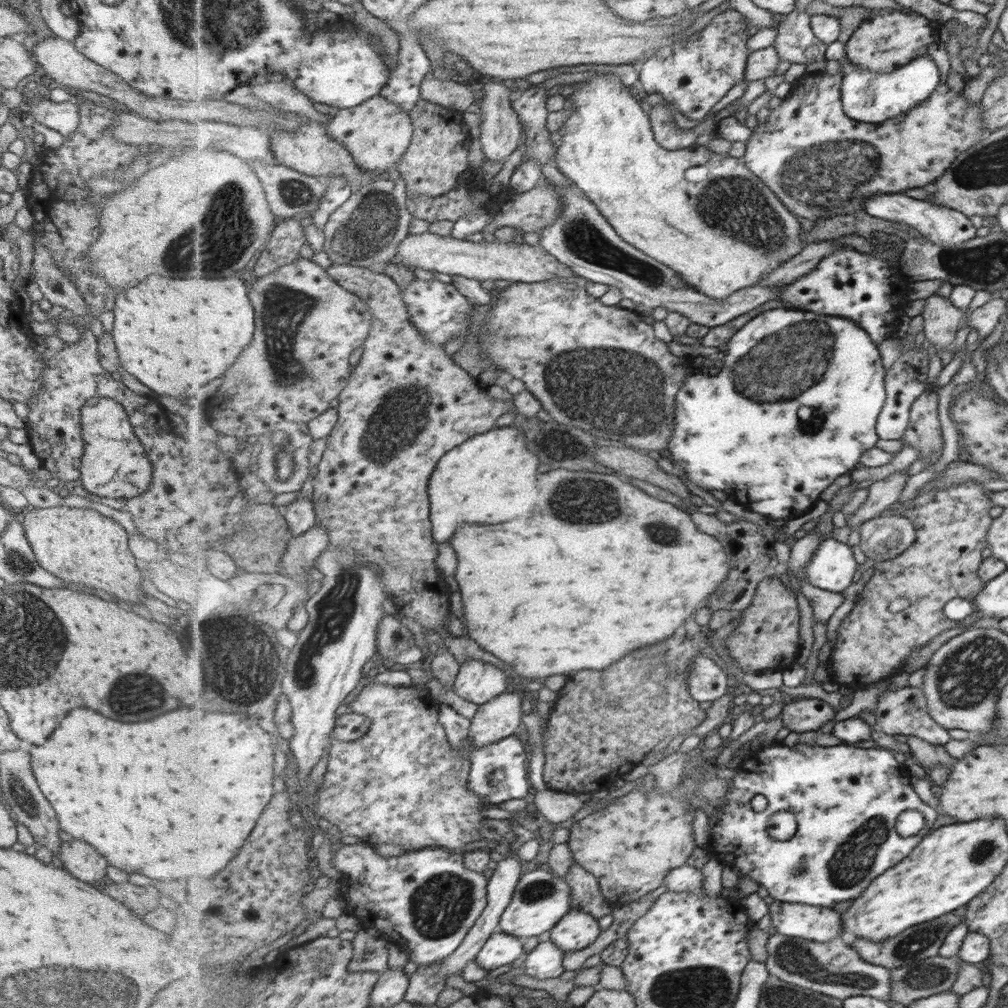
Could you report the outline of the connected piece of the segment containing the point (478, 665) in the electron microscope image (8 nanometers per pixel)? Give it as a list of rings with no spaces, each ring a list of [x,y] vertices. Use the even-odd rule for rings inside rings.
[[[472,659],[460,667],[453,687],[465,700],[481,706],[505,693],[508,682],[508,671],[503,671],[491,663]]]

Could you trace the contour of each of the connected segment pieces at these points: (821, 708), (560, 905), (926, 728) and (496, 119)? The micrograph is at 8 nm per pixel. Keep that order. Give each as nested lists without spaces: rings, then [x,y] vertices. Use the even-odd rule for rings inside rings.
[[[802,698],[783,707],[780,718],[782,726],[795,733],[817,731],[823,724],[835,718],[833,706],[819,699]]]
[[[539,867],[520,878],[511,904],[503,913],[500,931],[522,939],[551,932],[552,928],[569,914],[572,904],[573,895],[569,881],[547,867]]]
[[[904,686],[903,688],[893,691],[885,690],[884,693],[877,698],[877,704],[873,711],[875,715],[875,725],[873,731],[883,732],[886,735],[903,735],[903,736],[916,736],[921,740],[925,740],[929,744],[943,745],[950,738],[947,729],[941,728],[933,722],[926,711],[924,704],[924,695],[922,690],[917,686]]]
[[[478,78],[478,80],[482,82],[483,95],[483,102],[480,104],[481,114],[483,114],[480,142],[486,159],[503,163],[507,156],[511,156],[517,150],[521,142],[521,134],[523,134],[521,132],[523,123],[512,106],[514,93],[495,78],[489,80]]]

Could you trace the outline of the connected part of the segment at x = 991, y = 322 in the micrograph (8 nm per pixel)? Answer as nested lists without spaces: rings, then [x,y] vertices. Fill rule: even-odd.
[[[996,295],[972,311],[963,309],[965,324],[971,329],[976,329],[981,334],[981,338],[994,335],[993,328],[997,326],[999,318],[1005,314],[1005,302]]]

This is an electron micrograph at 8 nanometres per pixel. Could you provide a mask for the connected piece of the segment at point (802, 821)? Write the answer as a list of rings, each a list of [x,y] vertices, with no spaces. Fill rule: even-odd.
[[[774,743],[754,751],[749,759],[742,760],[732,780],[726,803],[716,817],[709,818],[708,834],[710,847],[708,856],[735,868],[738,875],[735,887],[723,889],[726,898],[737,898],[735,892],[741,889],[741,876],[748,876],[758,882],[777,901],[810,904],[829,907],[843,900],[854,901],[864,888],[885,870],[901,862],[928,835],[937,814],[925,806],[909,786],[909,776],[901,764],[893,760],[891,751],[881,750],[876,745],[841,744],[839,746],[811,746],[797,743],[791,747]],[[762,794],[767,800],[764,811],[755,812],[751,802]],[[786,810],[795,812],[799,828],[793,838],[780,841],[768,831],[771,816]],[[915,810],[923,815],[921,830],[903,838],[895,830],[898,814]]]

